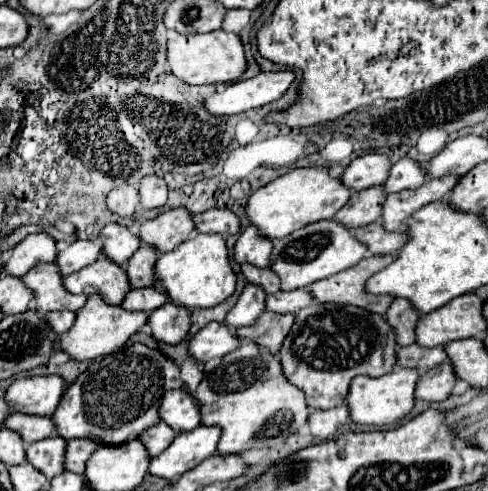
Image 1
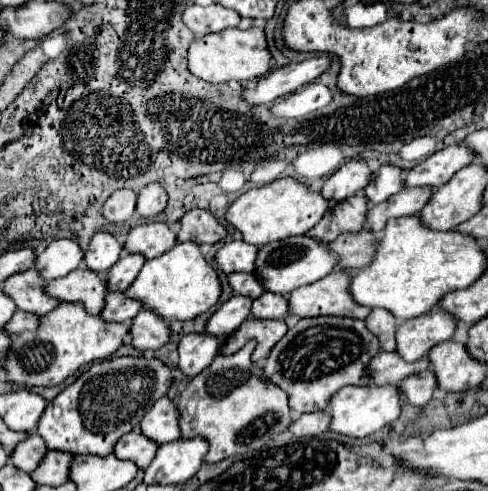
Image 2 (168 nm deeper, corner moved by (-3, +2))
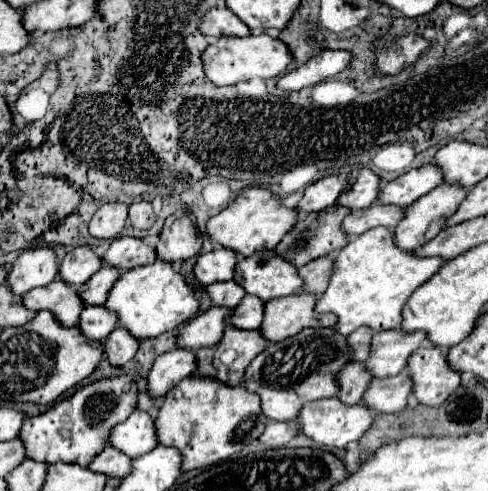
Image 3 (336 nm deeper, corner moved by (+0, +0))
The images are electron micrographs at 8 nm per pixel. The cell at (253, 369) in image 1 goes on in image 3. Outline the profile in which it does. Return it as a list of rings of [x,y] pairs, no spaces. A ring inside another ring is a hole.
[[[186,378],[176,384],[164,398],[154,420],[160,446],[172,446],[182,454],[182,472],[204,468],[238,454],[256,440],[268,418],[260,410],[258,394],[250,394],[242,386],[226,386],[214,378]]]

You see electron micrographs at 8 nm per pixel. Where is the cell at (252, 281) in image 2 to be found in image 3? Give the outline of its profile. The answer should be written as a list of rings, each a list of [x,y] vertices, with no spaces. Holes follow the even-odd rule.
[[[234,280],[210,284],[206,286],[206,292],[212,300],[212,306],[224,306],[224,308],[234,308],[246,294],[238,284],[234,284]]]

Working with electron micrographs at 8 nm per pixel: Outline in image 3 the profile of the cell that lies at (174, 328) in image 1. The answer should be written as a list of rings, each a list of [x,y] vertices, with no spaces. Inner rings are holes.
[[[116,328],[104,342],[104,354],[110,366],[124,366],[138,352],[138,340],[134,340],[124,328]]]

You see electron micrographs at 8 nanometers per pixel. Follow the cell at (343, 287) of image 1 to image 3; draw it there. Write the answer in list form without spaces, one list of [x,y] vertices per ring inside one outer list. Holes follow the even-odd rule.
[[[298,292],[286,298],[274,298],[264,304],[264,320],[260,334],[268,342],[282,342],[302,332],[302,328],[330,328],[336,322],[334,314],[316,314],[314,294]]]

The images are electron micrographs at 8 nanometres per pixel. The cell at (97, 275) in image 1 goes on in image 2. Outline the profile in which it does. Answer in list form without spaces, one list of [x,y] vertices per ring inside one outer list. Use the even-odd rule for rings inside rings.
[[[81,264],[67,276],[47,282],[45,292],[63,302],[83,302],[89,314],[99,314],[101,306],[105,306],[105,294],[109,290],[105,290],[103,274],[87,270],[87,266]]]

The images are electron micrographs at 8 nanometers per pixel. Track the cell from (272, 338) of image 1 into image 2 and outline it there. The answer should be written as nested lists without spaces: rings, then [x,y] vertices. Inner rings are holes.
[[[247,318],[235,334],[231,334],[221,352],[223,354],[233,354],[241,350],[249,340],[255,340],[257,346],[253,350],[253,362],[259,362],[261,358],[269,356],[269,350],[283,338],[287,332],[287,324],[283,320],[261,320],[261,318]]]

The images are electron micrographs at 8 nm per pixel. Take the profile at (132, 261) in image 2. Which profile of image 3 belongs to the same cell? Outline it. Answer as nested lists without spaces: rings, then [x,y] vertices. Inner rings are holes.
[[[102,266],[86,284],[78,288],[78,296],[86,306],[102,306],[106,302],[106,296],[114,282],[118,280],[120,272],[112,266]]]

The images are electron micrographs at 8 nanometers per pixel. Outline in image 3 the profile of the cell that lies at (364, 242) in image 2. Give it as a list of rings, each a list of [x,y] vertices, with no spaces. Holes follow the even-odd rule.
[[[332,256],[316,258],[314,262],[308,262],[306,266],[298,268],[298,276],[302,276],[304,280],[302,290],[308,294],[322,296],[322,292],[328,288],[330,270],[332,270]]]

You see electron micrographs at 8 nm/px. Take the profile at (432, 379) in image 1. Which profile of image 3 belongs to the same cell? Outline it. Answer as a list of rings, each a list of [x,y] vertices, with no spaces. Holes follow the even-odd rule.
[[[408,368],[396,376],[372,380],[362,396],[362,404],[374,412],[396,414],[406,406],[412,380]]]

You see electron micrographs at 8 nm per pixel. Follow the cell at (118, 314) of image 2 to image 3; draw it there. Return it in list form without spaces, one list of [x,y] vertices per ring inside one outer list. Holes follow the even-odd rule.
[[[86,306],[82,310],[78,328],[82,332],[82,336],[86,336],[88,340],[98,340],[102,342],[118,324],[118,318],[114,316],[114,312],[106,310],[104,306]]]

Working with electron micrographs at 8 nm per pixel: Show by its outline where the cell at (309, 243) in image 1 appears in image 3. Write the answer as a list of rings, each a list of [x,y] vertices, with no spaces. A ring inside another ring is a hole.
[[[274,250],[256,252],[238,260],[234,266],[234,282],[240,284],[246,294],[258,296],[264,302],[296,294],[302,288],[302,278],[294,264],[282,260]]]

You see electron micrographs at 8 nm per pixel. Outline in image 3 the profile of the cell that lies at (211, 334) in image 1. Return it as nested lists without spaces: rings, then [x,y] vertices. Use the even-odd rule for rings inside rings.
[[[174,348],[158,356],[148,372],[148,396],[160,398],[172,390],[182,378],[190,376],[196,370],[196,358],[190,350]]]

